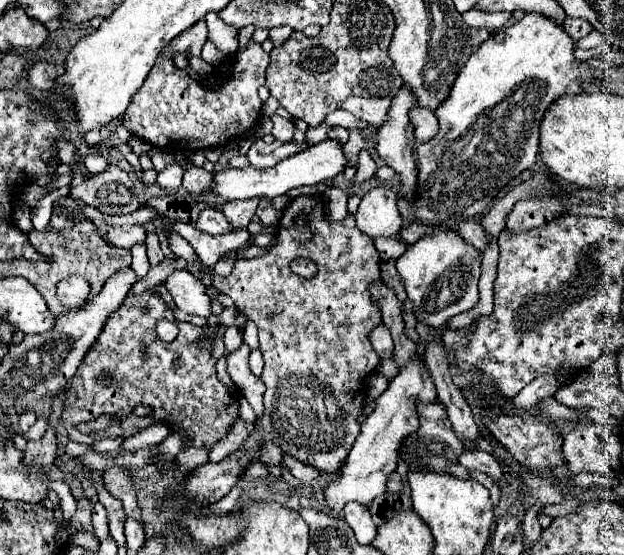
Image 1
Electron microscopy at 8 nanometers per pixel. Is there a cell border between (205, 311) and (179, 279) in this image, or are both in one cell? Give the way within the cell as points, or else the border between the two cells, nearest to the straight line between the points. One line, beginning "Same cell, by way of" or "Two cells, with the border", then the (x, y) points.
Same cell, by way of (193, 294)

